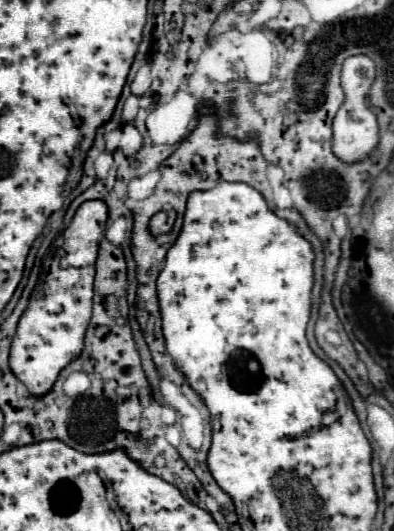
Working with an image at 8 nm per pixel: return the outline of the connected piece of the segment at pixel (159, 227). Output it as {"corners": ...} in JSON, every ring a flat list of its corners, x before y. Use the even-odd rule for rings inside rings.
{"corners":[[165,208,165,210,159,210,159,214,155,214,149,222,149,230,151,230,151,236,159,236,159,234,167,234,171,228,173,228,173,222,175,222,175,210,173,208]]}

